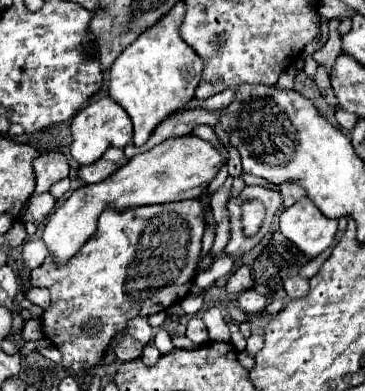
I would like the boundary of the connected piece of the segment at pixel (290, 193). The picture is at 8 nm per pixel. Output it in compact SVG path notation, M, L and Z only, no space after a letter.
M285 182L285 184L281 184L281 186L279 186L279 192L281 192L281 196L283 196L283 206L285 208L293 206L293 202L297 202L299 198L305 196L305 190L303 190L299 184L295 184L295 182Z

